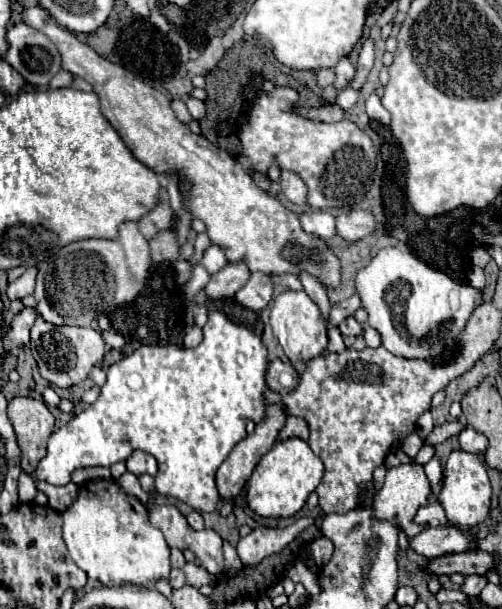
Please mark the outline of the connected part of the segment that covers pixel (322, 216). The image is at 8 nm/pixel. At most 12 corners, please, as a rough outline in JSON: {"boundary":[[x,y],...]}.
{"boundary":[[326,210],[300,214],[308,234],[332,238],[336,234],[334,216]]}

